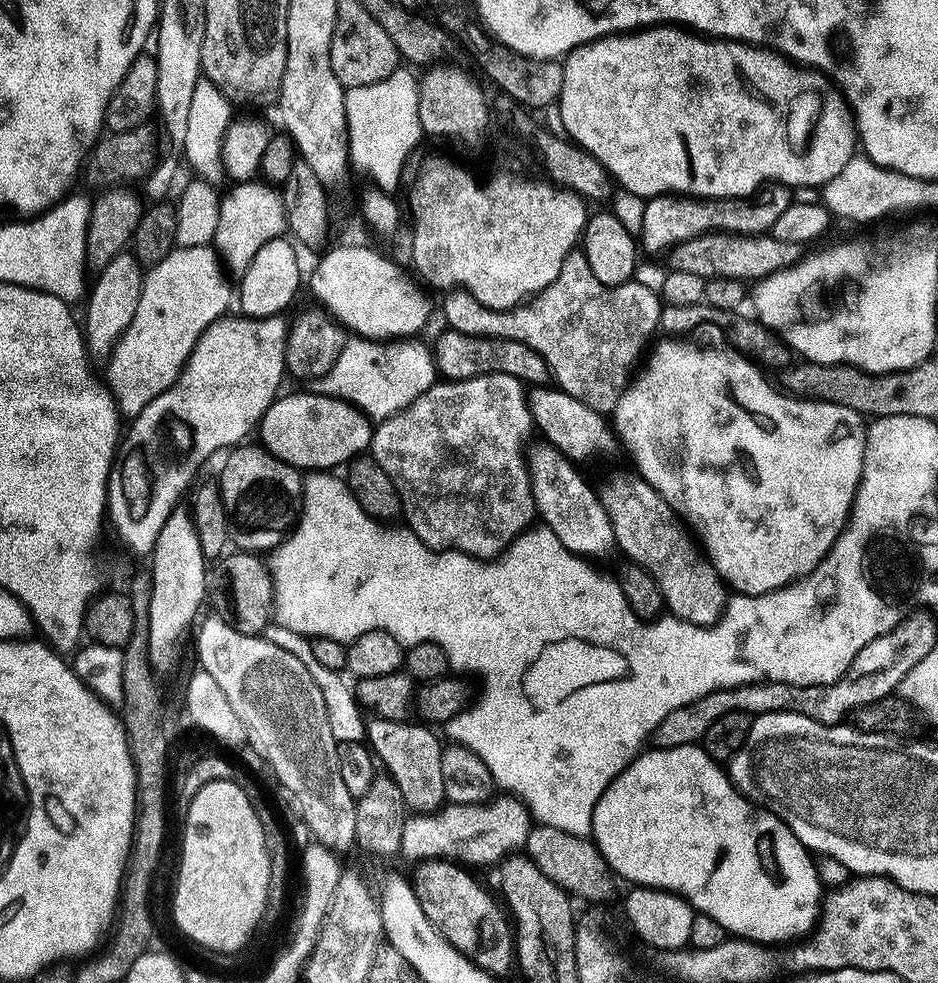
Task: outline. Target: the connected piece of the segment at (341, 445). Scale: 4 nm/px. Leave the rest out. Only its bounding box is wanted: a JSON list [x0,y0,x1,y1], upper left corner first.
[258,390,373,472]

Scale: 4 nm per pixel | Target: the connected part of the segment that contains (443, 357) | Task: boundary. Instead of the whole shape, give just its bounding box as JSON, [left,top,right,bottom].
[434,330,549,386]

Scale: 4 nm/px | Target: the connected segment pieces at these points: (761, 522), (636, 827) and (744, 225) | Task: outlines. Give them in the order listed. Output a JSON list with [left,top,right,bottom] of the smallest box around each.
[[614,342,869,596],[591,744,826,946],[639,184,793,257]]

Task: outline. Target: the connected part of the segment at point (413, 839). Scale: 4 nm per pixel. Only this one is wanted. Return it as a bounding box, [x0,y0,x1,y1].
[401,802,529,870]

